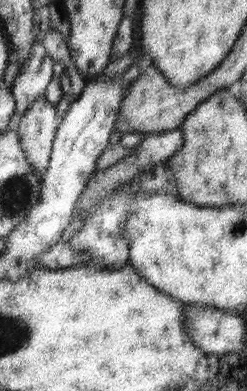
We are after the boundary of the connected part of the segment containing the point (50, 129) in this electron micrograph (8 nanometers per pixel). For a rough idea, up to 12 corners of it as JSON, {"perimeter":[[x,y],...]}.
{"perimeter":[[48,95],[20,120],[18,136],[40,177],[63,118]]}

